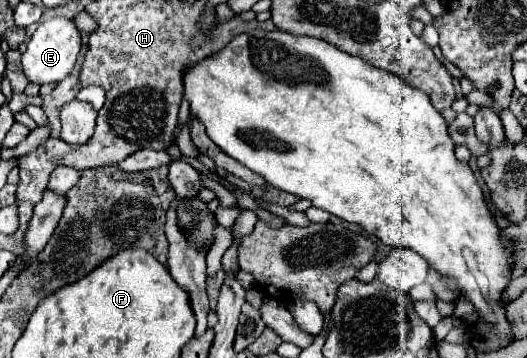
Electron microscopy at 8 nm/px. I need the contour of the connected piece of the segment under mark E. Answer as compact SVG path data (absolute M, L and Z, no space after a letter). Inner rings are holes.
M57 16L57 18L41 22L39 28L35 30L35 34L31 36L31 40L27 42L27 50L21 60L27 82L37 84L37 86L61 82L73 70L79 48L81 48L81 38L79 38L79 32L77 32L77 26L73 20Z

